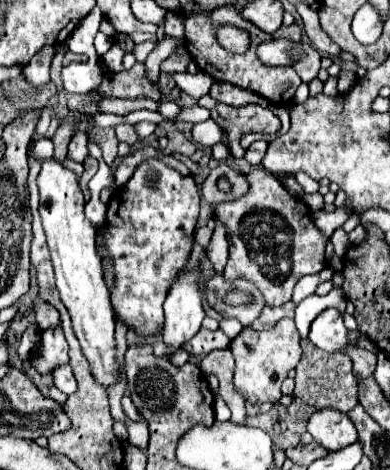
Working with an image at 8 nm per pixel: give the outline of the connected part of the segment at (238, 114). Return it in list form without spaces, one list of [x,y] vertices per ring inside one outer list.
[[[203,95],[197,101],[201,107],[207,107],[211,111],[211,119],[219,123],[221,129],[229,135],[229,147],[231,153],[241,159],[243,147],[239,145],[241,135],[245,133],[277,133],[281,129],[279,119],[271,113],[271,109],[261,105],[245,105],[241,109],[233,109],[231,105],[221,105],[219,101],[213,101],[213,97]]]

